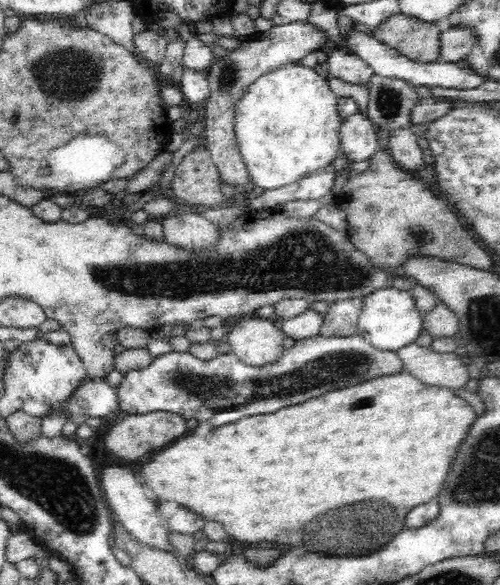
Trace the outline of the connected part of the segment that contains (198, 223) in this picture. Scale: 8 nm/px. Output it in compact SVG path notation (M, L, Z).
M201 212L174 214L160 220L164 241L186 251L200 251L212 247L220 231L216 224L208 221Z

